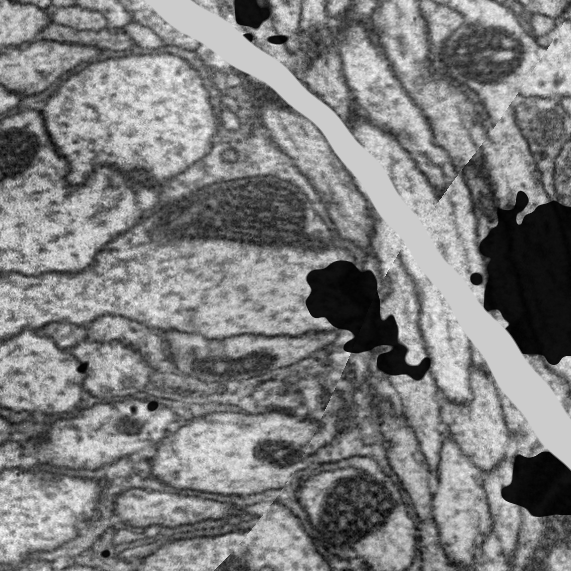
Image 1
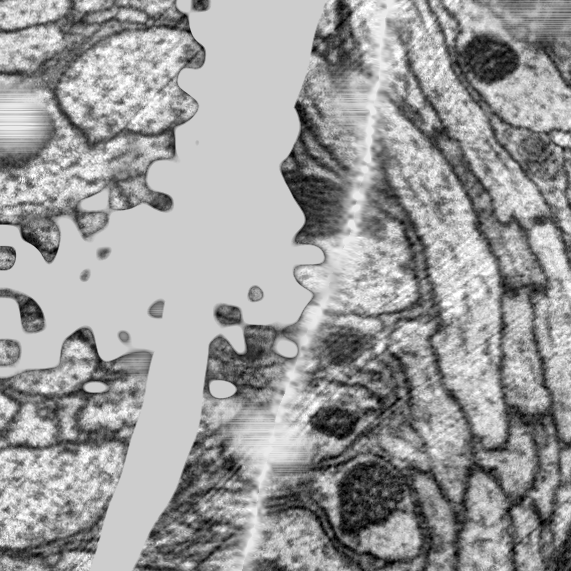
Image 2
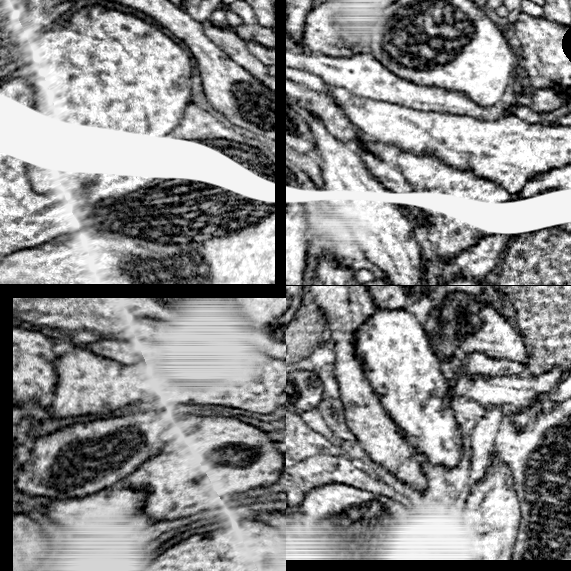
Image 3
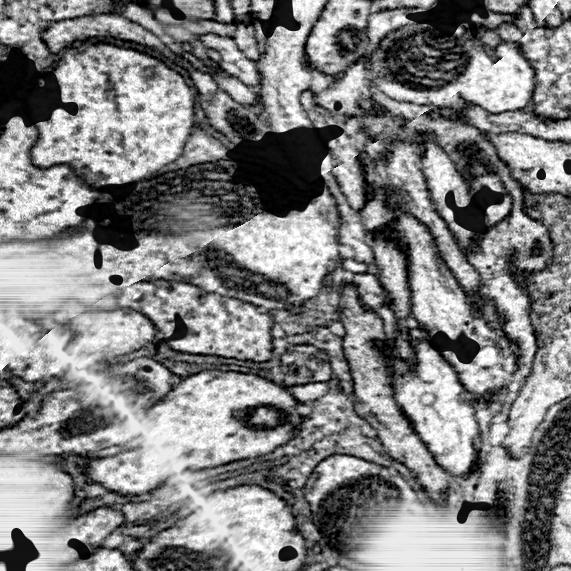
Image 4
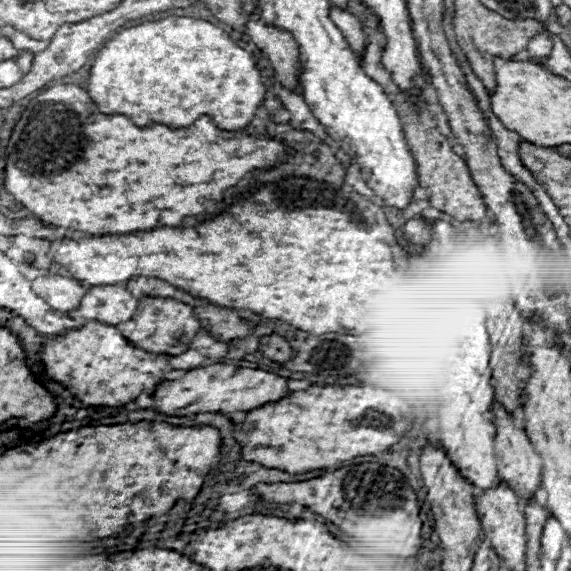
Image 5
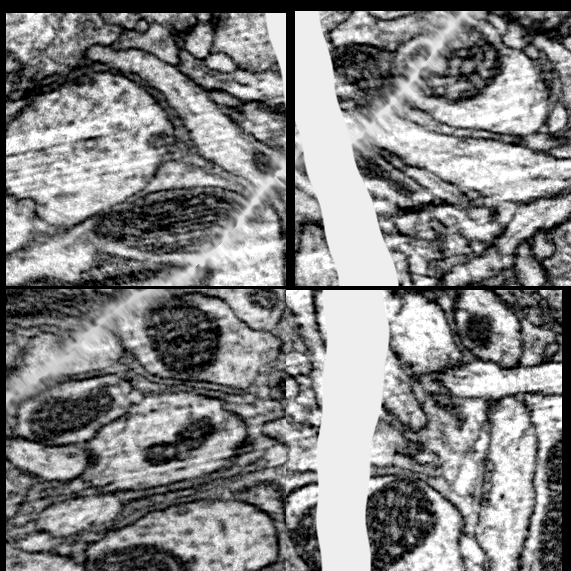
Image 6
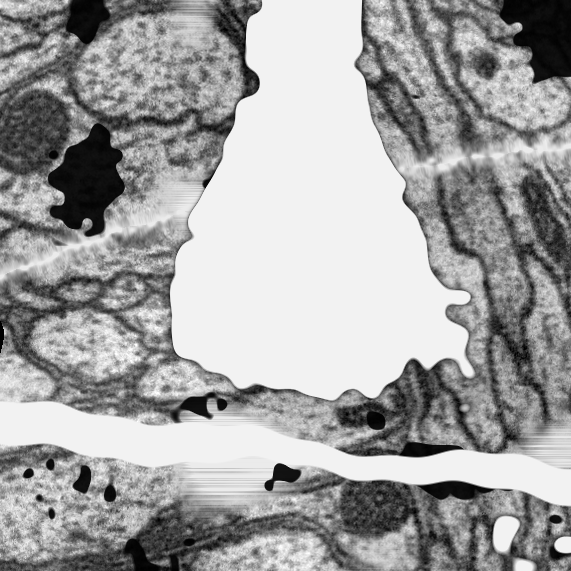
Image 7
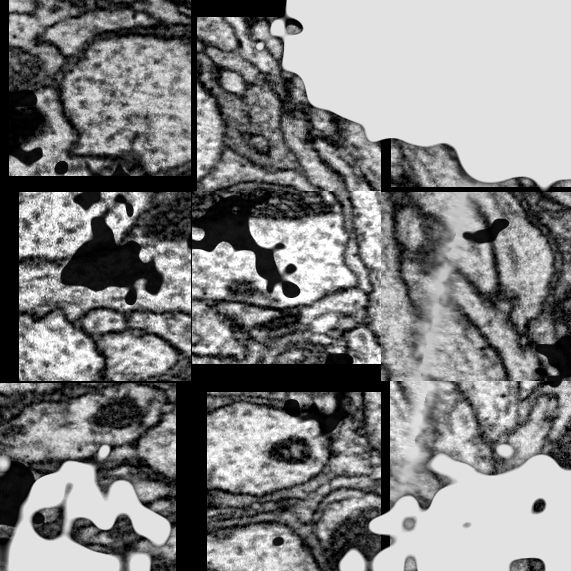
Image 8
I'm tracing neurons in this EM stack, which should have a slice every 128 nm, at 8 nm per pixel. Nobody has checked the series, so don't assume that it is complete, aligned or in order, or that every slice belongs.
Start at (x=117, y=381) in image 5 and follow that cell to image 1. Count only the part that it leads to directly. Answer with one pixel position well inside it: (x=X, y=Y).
(x=28, y=374)

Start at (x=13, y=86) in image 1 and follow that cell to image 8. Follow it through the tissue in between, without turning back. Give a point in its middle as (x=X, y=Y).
(x=71, y=35)

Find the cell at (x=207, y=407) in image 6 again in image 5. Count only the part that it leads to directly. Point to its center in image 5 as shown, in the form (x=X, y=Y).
(x=315, y=429)

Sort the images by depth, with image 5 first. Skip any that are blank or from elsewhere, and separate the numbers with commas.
5, 7, 2, 1, 8, 4, 3, 6

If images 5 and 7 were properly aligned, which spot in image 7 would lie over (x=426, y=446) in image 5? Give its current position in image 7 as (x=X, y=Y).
(x=436, y=433)

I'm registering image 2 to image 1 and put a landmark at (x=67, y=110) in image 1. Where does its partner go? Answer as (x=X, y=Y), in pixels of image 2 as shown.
(x=71, y=90)

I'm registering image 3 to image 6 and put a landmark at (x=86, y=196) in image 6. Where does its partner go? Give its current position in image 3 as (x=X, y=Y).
(x=98, y=185)

